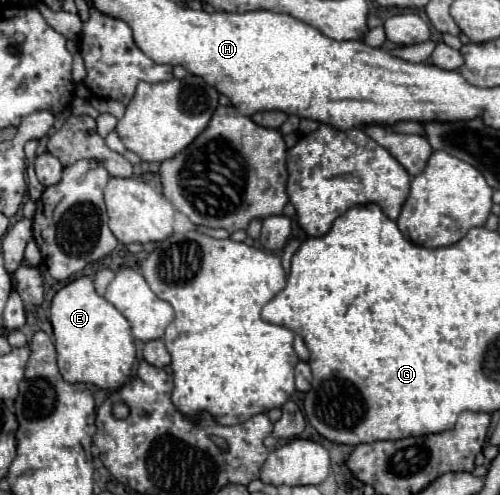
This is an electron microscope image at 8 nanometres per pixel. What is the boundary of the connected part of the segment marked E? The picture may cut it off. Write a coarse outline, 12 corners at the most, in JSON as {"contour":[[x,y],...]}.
{"contour":[[81,276],[51,324],[67,382],[117,390],[135,362],[129,320]]}

